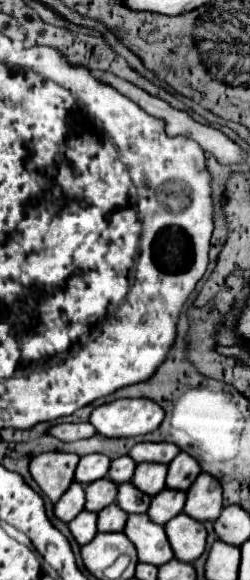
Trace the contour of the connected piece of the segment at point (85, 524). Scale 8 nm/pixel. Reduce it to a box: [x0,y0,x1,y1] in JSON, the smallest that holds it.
[69,512,97,546]

